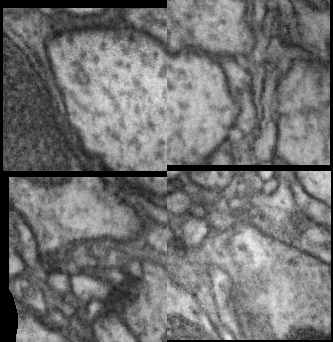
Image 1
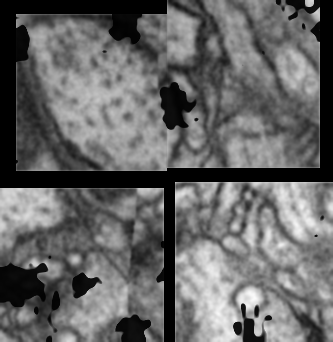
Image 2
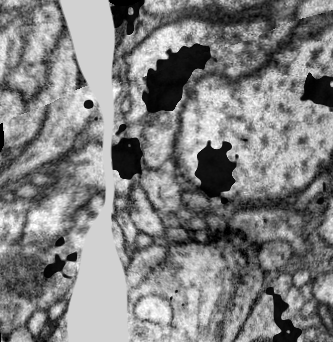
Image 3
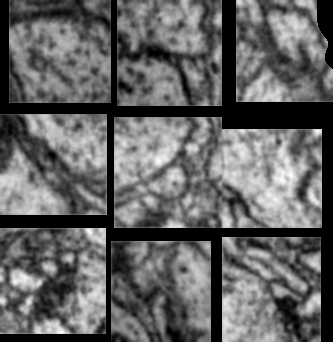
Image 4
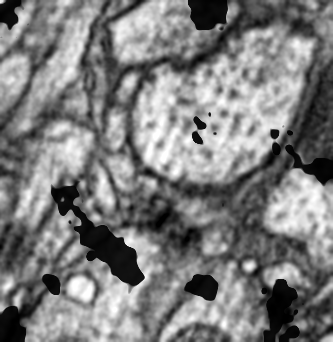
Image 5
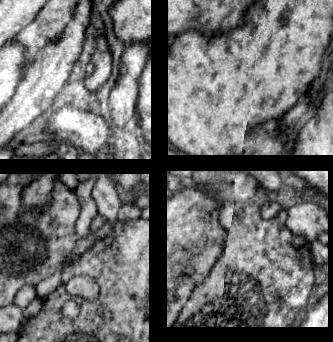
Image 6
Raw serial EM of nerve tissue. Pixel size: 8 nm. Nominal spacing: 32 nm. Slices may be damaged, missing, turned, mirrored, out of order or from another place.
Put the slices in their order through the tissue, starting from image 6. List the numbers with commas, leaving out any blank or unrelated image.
6, 3, 5, 2, 4, 1

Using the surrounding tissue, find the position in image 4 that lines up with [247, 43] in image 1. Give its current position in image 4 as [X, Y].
[208, 47]

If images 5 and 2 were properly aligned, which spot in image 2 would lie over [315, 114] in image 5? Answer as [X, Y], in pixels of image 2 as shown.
[24, 104]

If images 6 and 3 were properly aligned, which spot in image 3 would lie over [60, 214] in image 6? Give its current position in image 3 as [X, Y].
[76, 238]

